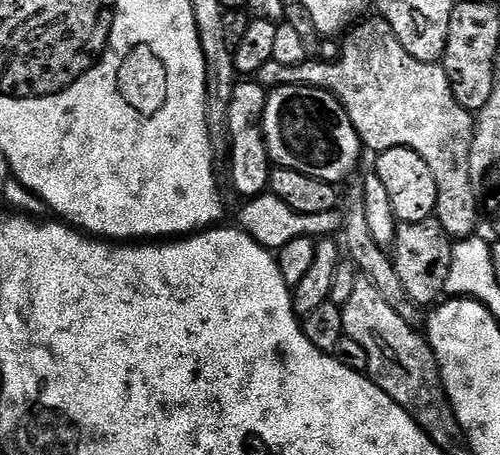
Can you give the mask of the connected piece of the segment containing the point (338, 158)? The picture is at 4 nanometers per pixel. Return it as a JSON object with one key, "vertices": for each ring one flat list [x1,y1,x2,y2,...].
{"vertices":[[293,85,273,90,266,98,261,126,266,152,277,168,300,171,332,186,344,180,364,154,352,119,327,89]]}

